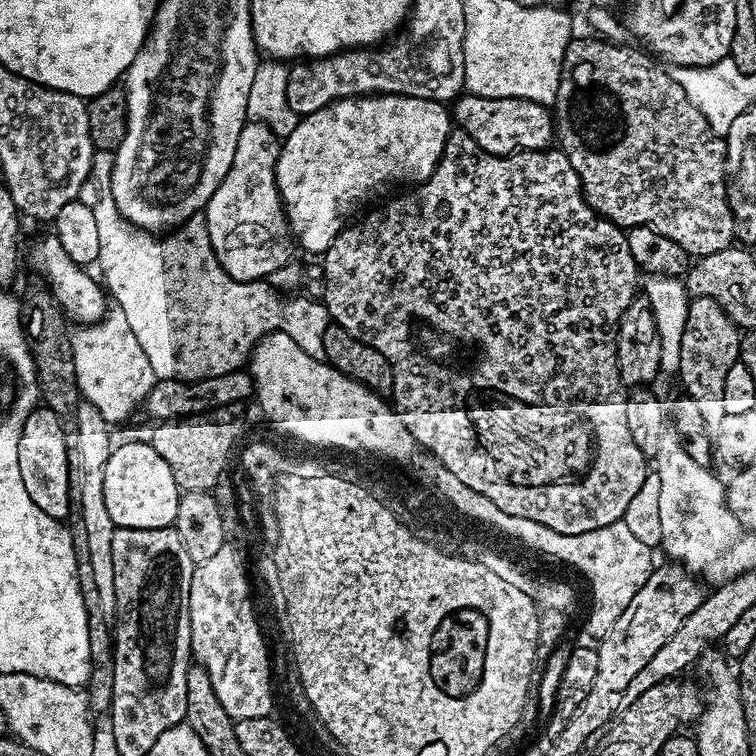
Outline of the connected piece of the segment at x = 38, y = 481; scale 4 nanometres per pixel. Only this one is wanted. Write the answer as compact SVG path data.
M38 406L24 419L18 444L18 466L26 494L44 514L63 521L69 510L69 488L72 483L70 442L62 426L63 419L50 408Z

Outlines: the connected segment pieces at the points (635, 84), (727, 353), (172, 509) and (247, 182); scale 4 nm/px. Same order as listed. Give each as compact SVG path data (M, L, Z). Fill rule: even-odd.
M574 38L566 46L564 55L564 65L560 71L560 85L554 105L554 136L558 141L559 151L570 158L570 166L580 179L580 185L584 191L584 198L588 204L596 211L596 215L605 216L612 224L618 225L625 230L629 228L653 228L658 234L670 238L670 242L678 242L682 250L686 250L689 257L699 258L706 254L718 254L718 250L726 250L733 247L736 240L736 220L730 210L728 201L728 180L726 179L726 169L730 164L728 146L723 136L717 136L716 131L702 118L702 110L686 98L686 90L678 86L669 71L663 72L659 68L659 63L654 64L649 55L646 55L639 47L623 48L625 45L620 42L609 42L603 38L592 38L596 40L580 40Z
M697 296L694 302L689 303L678 373L683 393L694 398L709 428L715 428L725 417L723 388L726 387L726 373L730 371L730 366L739 361L741 335L741 329L722 311L718 302Z
M149 441L119 443L113 449L106 462L103 490L106 510L117 528L164 529L175 525L180 491L169 463Z
M245 123L242 134L238 134L234 162L202 213L208 224L210 246L222 270L235 280L264 280L293 259L294 237L276 189L276 163L281 147L277 133L265 124Z

